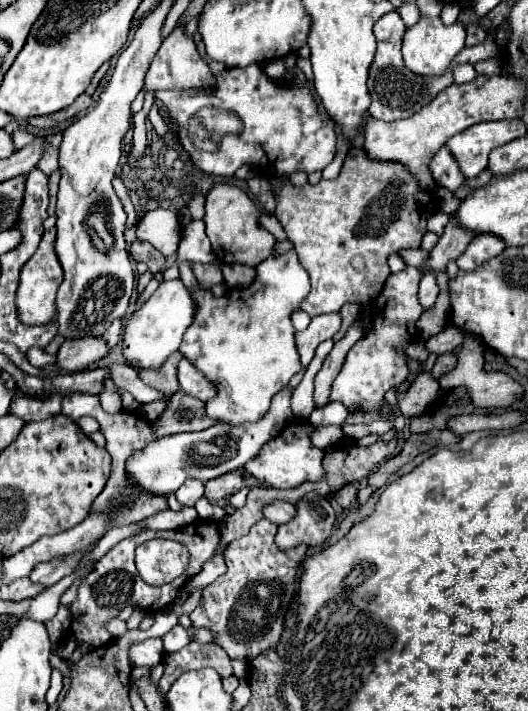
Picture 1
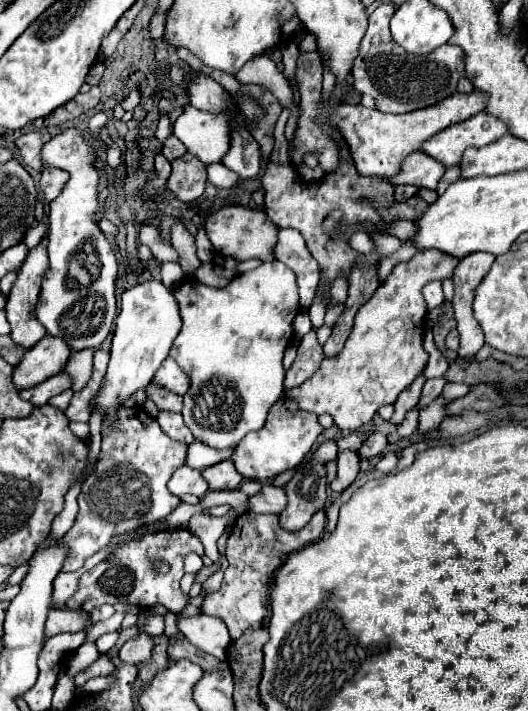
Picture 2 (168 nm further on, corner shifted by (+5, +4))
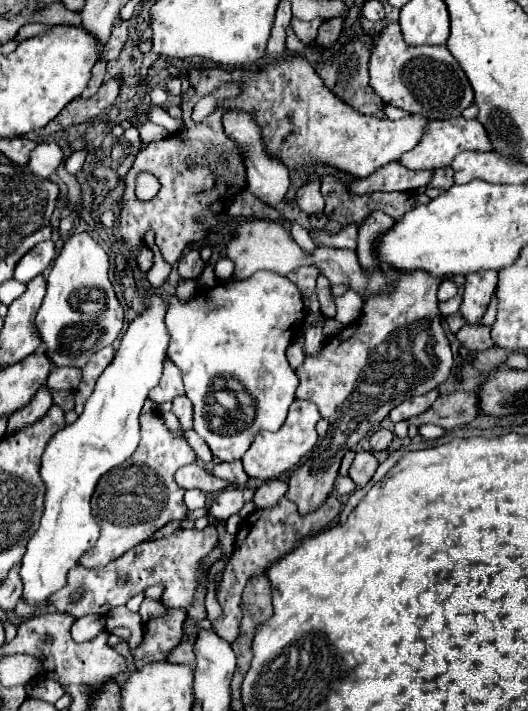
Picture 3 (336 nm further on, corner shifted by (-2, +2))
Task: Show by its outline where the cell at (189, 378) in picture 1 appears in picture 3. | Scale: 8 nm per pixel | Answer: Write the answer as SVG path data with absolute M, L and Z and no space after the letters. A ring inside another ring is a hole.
M166 360L162 380L150 392L148 398L154 400L156 404L162 404L162 402L170 402L170 400L174 400L176 396L182 396L182 394L184 394L184 382L182 382L182 376L180 376L180 368L176 368L176 364L172 364L172 360Z

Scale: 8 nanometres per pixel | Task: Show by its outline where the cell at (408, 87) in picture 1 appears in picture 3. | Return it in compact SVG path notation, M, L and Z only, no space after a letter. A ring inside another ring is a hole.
M386 22L376 34L370 50L370 86L384 104L396 106L428 120L448 120L460 116L474 100L472 86L460 68L460 62L446 46L408 46L402 38L398 22Z

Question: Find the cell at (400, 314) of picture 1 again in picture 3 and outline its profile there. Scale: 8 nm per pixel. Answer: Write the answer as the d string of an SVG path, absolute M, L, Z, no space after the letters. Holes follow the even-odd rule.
M386 268L388 282L392 284L392 292L388 296L372 296L372 300L364 302L362 316L352 322L350 326L342 328L340 334L328 340L320 356L308 356L304 364L296 370L300 378L300 386L296 390L296 398L310 400L318 406L322 418L330 422L330 430L318 448L312 452L308 462L294 470L290 476L290 488L286 498L298 506L298 512L306 516L320 508L320 504L328 498L330 490L334 488L334 480L338 476L340 460L346 450L350 450L362 436L376 430L378 424L388 416L388 412L404 402L410 396L426 394L432 388L440 386L450 370L452 370L452 352L444 328L440 324L440 310L438 310L438 286L446 278L428 276L428 272L396 272L394 268Z

